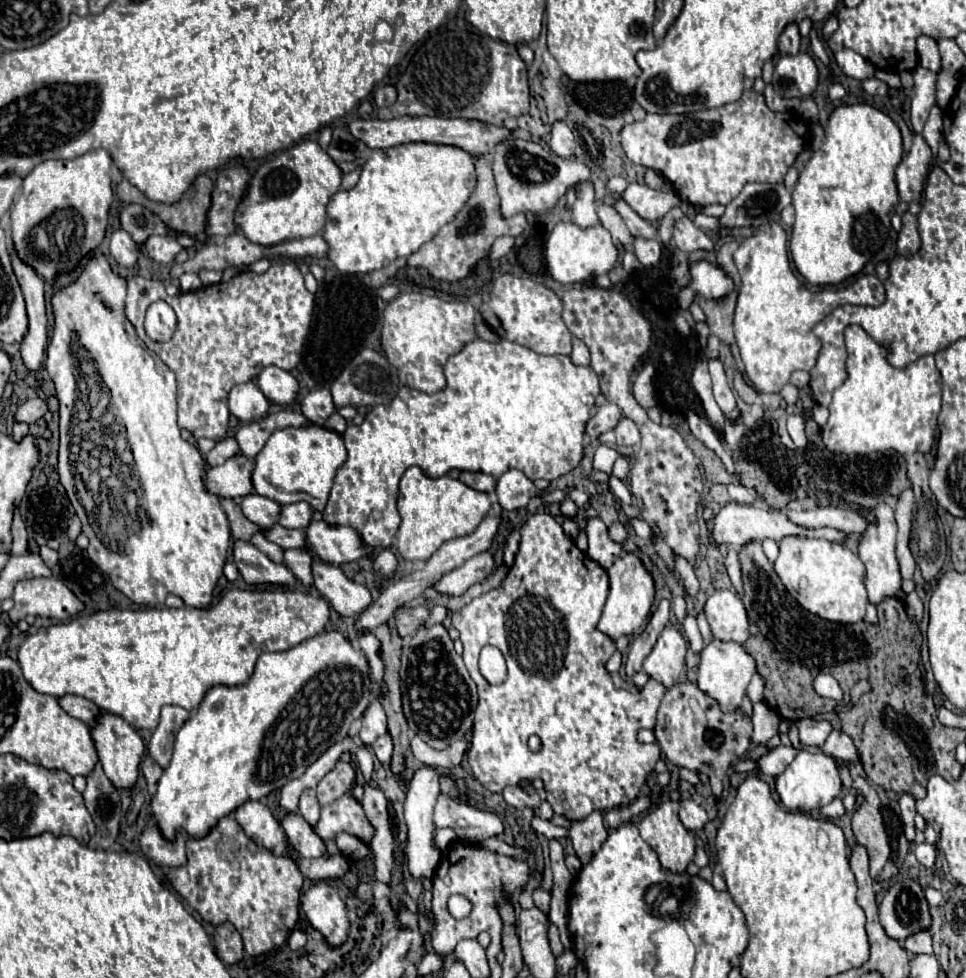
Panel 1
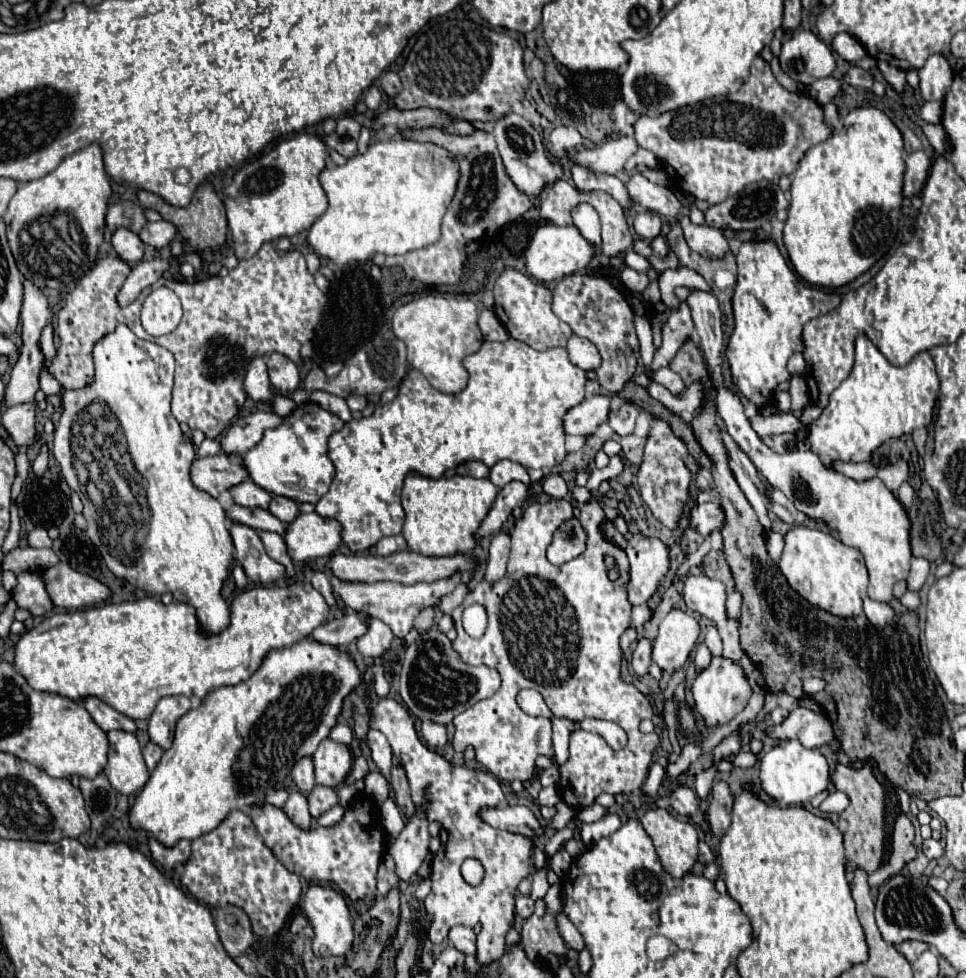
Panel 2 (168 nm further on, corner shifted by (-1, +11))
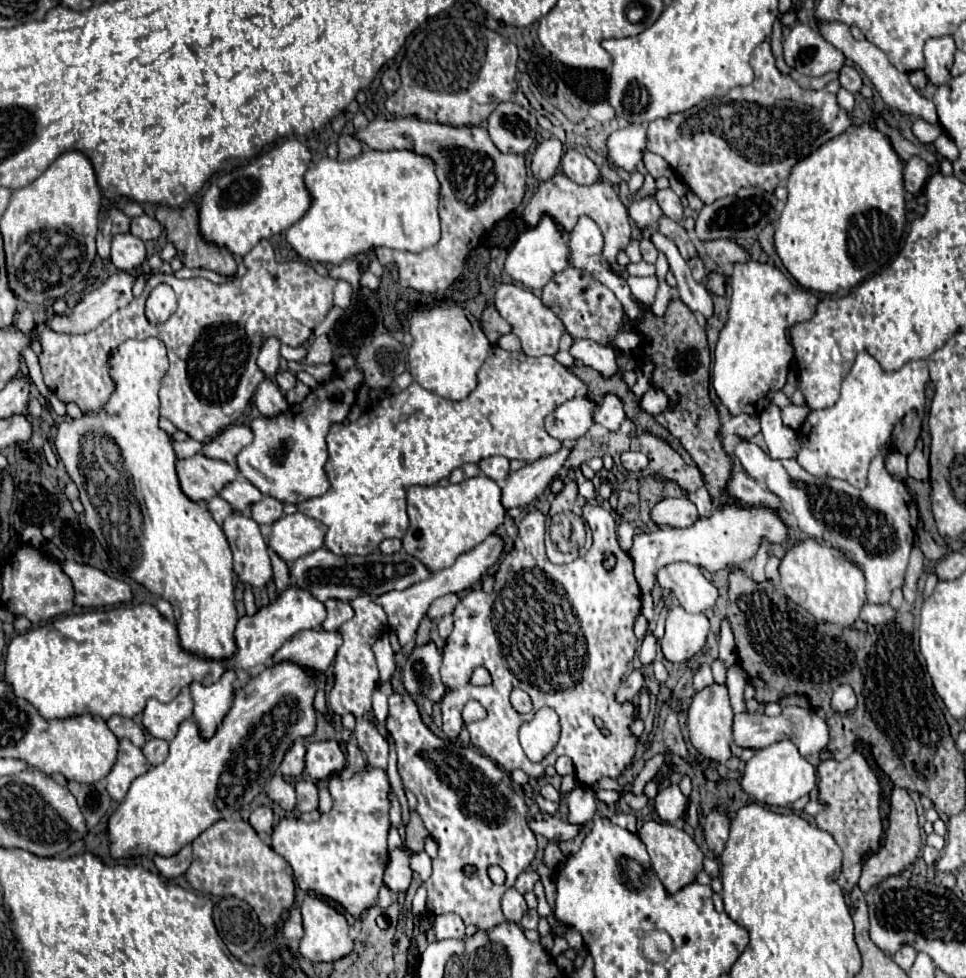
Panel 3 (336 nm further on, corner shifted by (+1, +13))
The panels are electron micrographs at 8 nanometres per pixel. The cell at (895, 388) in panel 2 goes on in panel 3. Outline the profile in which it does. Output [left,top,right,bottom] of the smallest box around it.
[797,352,929,488]

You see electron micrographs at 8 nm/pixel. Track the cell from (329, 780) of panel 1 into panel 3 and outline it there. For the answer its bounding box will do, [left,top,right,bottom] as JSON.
[305,740,345,780]

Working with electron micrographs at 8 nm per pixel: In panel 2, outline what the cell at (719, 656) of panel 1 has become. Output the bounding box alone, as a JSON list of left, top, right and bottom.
[691,656,753,726]

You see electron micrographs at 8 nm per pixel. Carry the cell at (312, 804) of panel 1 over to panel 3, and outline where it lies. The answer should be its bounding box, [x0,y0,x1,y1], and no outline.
[281,740,305,776]

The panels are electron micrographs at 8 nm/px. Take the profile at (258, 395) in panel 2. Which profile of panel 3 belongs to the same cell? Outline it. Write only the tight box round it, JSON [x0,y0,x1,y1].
[257,336,281,378]

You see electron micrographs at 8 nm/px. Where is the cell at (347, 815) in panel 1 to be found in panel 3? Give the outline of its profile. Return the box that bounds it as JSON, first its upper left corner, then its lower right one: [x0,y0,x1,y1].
[295,780,317,812]

